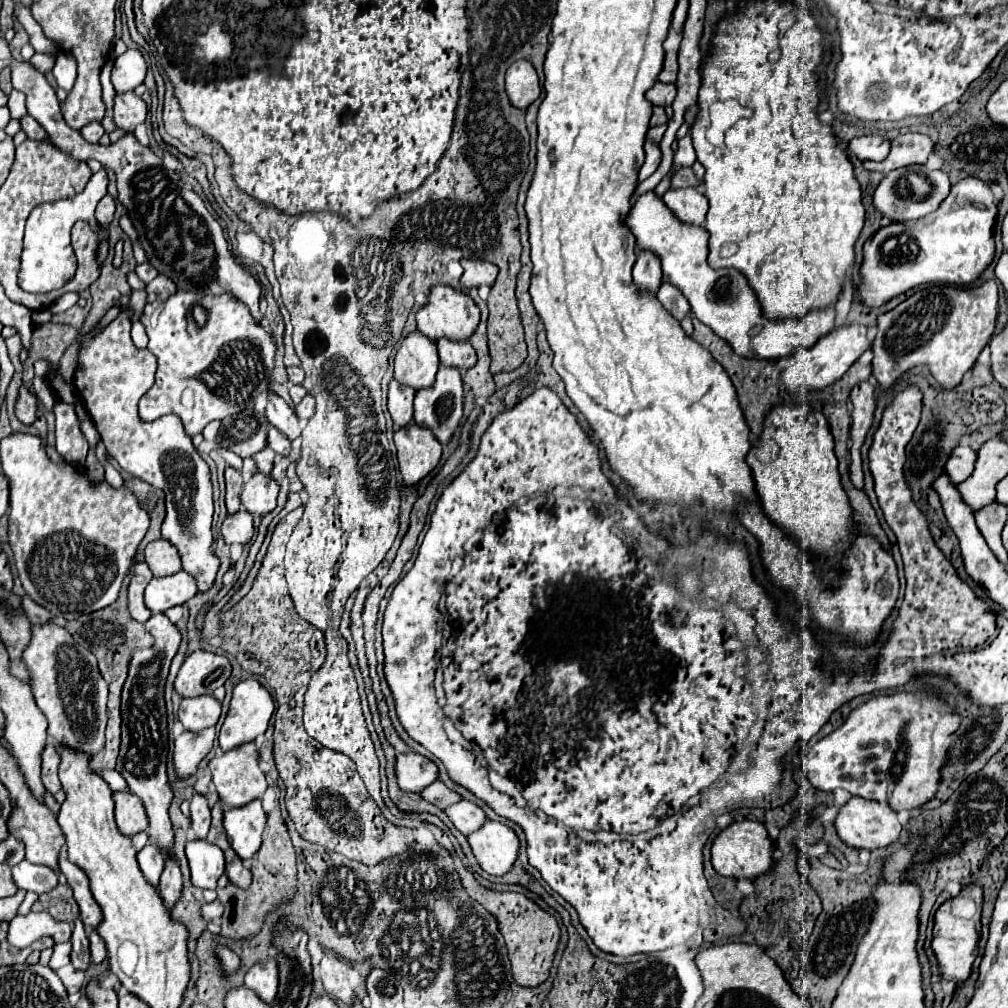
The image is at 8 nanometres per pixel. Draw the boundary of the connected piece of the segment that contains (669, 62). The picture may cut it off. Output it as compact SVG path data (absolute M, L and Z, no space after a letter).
M667 52L663 70L659 74L661 82L675 82L677 80L677 52Z

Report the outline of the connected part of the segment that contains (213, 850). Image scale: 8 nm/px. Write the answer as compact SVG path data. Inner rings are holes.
M191 840L185 844L185 854L189 860L191 884L203 890L215 890L219 876L225 872L223 852L205 840Z

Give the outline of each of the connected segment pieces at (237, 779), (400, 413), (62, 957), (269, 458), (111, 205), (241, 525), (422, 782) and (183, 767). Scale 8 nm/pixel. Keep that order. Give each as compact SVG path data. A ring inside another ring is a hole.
M247 742L237 750L227 750L209 760L209 770L213 774L213 784L217 786L219 798L227 806L245 806L247 802L259 798L267 790L267 780L263 770L259 768L259 752L255 742Z
M397 380L389 382L387 408L397 428L403 428L413 420L413 398L415 398L413 388L401 386Z
M63 942L63 944L55 944L53 946L53 956L51 956L51 962L49 962L49 966L53 968L53 970L59 970L61 966L65 966L65 964L69 964L69 954L71 954L71 942Z
M265 448L265 450L261 450L259 454L253 456L253 460L255 460L255 464L257 464L257 470L263 472L263 474L269 474L269 472L271 472L271 468L273 468L273 458L275 458L275 452L273 452L271 448Z
M107 194L101 198L101 202L97 204L97 210L95 210L95 220L101 228L107 228L113 220L113 214L115 214L115 200Z
M245 510L227 516L221 524L221 534L227 544L247 544L253 538L253 516Z
M407 752L397 754L395 774L401 790L421 792L425 786L437 780L437 766L417 752Z
M205 728L201 732L183 732L175 738L175 770L179 778L195 774L199 762L209 754L215 740L215 728Z

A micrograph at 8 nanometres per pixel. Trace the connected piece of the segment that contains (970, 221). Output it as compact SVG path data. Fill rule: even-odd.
M955 190L941 202L941 206L921 220L893 222L877 230L863 244L863 262L859 268L861 282L857 284L857 298L869 308L877 308L891 298L927 282L945 282L955 286L973 284L991 264L995 254L993 224L995 206L955 206Z

